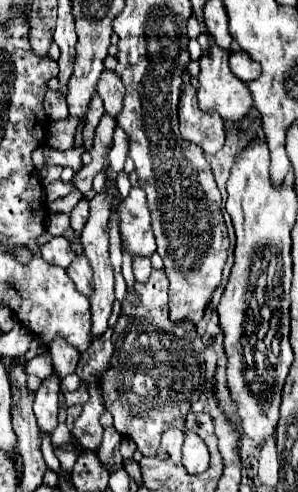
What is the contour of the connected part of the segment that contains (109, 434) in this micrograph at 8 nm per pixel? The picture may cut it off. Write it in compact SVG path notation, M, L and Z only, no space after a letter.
M105 428L99 456L107 462L107 468L111 468L111 466L115 464L115 462L113 462L113 448L119 444L119 440L121 440L121 434L119 434L115 428Z

